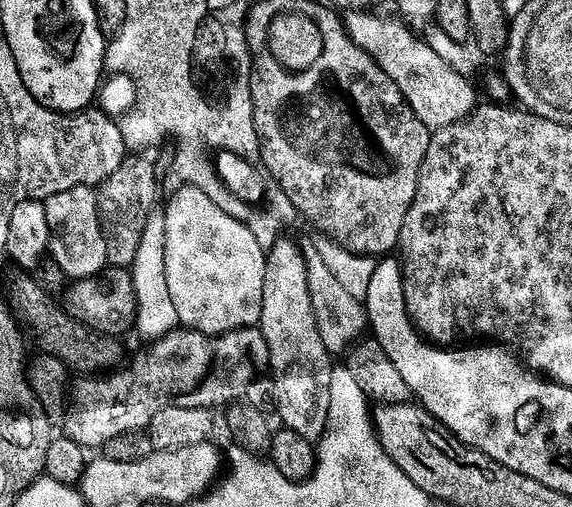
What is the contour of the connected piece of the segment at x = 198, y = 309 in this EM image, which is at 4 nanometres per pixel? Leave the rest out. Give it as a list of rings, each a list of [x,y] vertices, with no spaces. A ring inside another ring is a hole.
[[[196,188],[181,190],[166,205],[166,235],[160,241],[164,244],[165,273],[179,325],[209,334],[261,325],[268,252],[261,248],[252,230],[224,214],[203,191]]]

